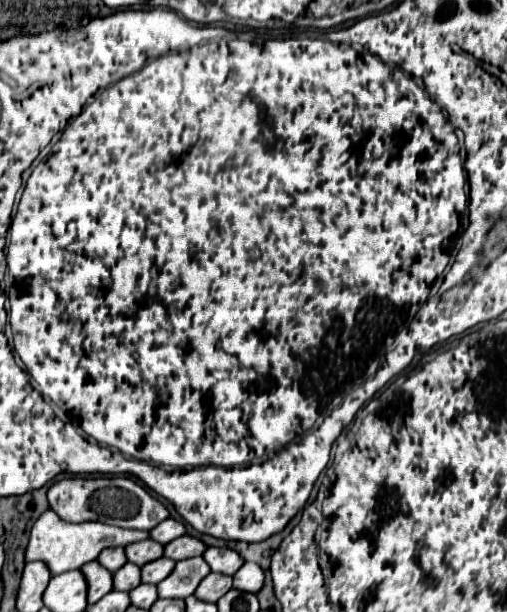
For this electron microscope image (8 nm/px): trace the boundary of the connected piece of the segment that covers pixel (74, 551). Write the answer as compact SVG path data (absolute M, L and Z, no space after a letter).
M45 511L37 523L33 525L29 547L27 547L27 561L43 561L47 563L51 575L59 575L71 569L81 569L85 563L95 561L99 553L107 547L125 547L135 541L149 539L149 531L137 531L137 529L121 529L113 525L105 525L99 521L89 523L67 523L55 515L55 511Z

